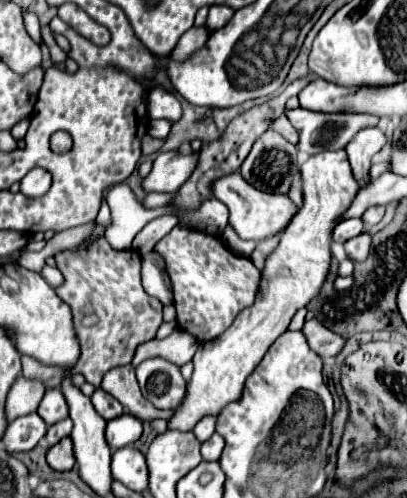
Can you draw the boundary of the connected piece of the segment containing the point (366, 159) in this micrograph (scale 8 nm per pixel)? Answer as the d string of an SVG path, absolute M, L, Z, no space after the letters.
M365 128L361 130L345 148L355 180L359 182L359 188L367 186L369 182L369 170L371 170L371 158L385 146L385 134L379 128Z

